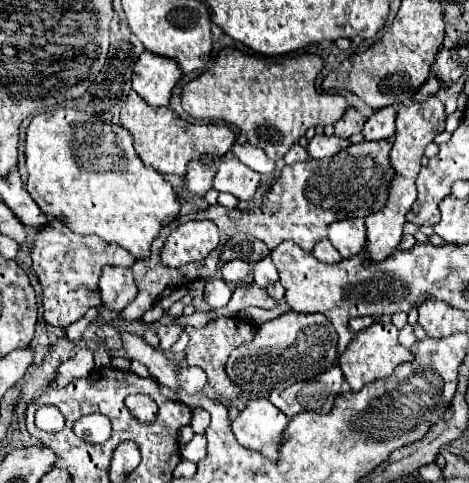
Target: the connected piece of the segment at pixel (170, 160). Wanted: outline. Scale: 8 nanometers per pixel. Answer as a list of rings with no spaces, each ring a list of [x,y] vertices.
[[[130,91],[122,113],[120,123],[124,129],[128,129],[134,137],[136,151],[146,167],[158,169],[162,175],[186,175],[188,161],[216,161],[222,155],[226,155],[234,145],[234,131],[226,123],[188,123],[180,119],[170,107],[150,107],[146,101],[136,93]]]

